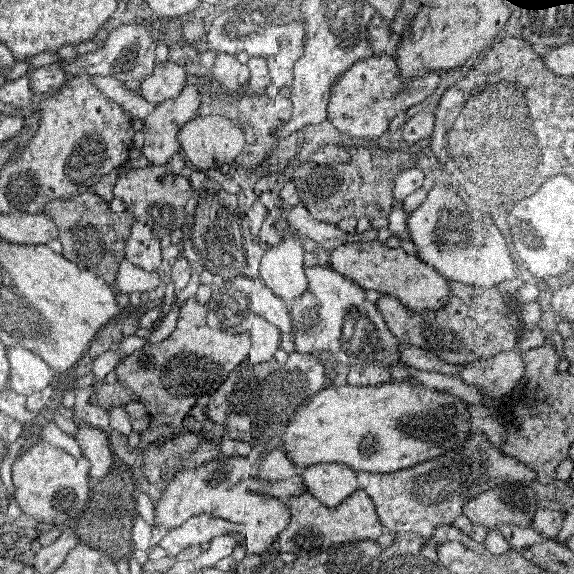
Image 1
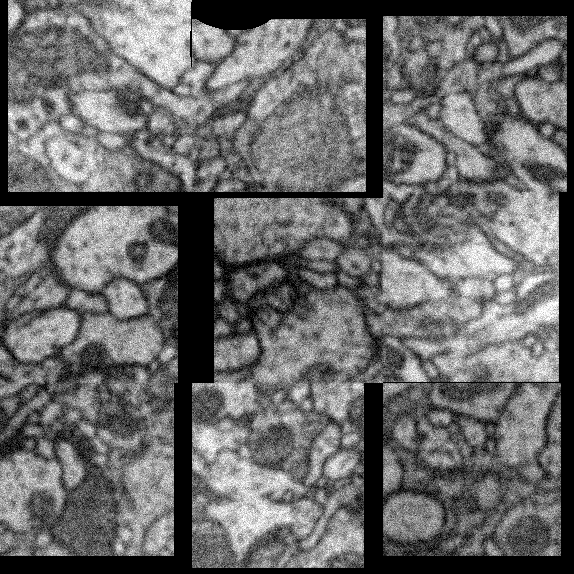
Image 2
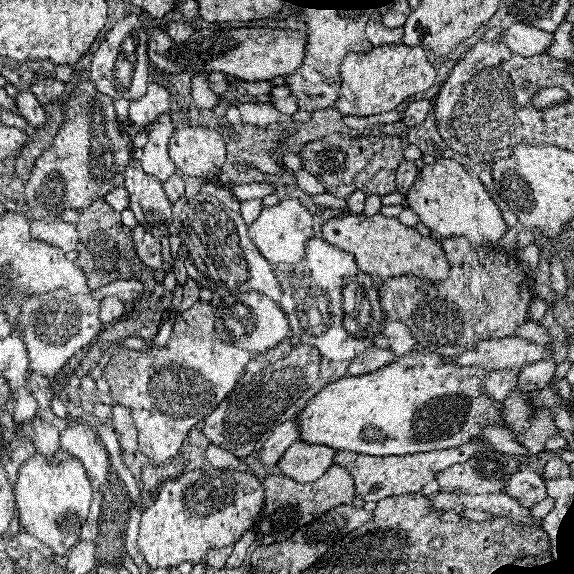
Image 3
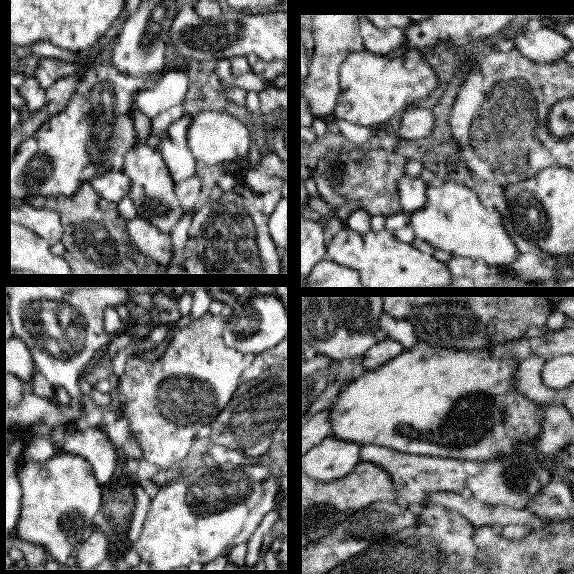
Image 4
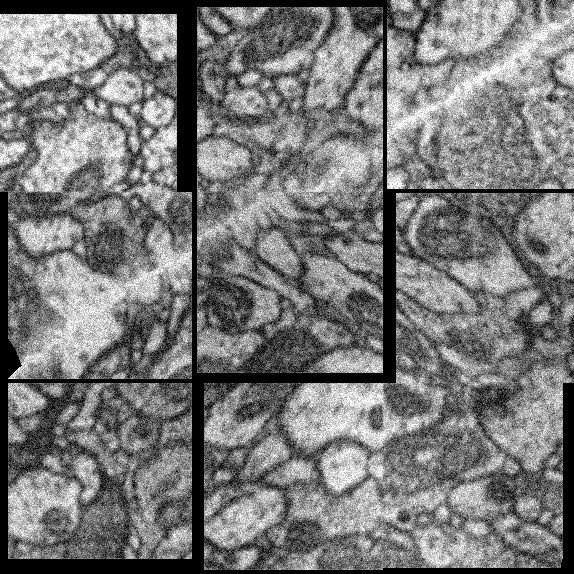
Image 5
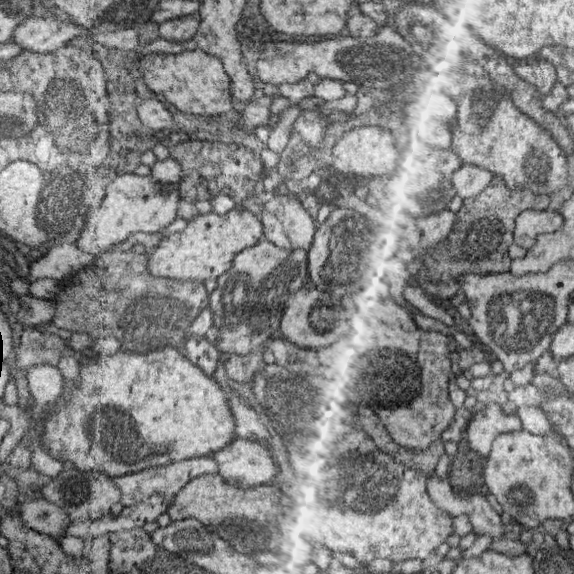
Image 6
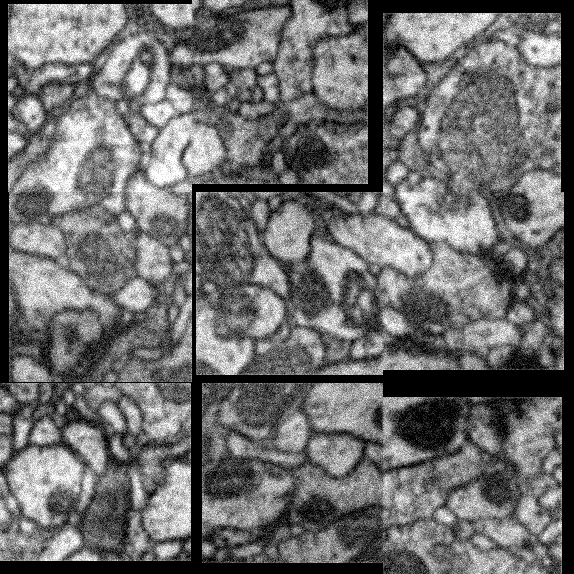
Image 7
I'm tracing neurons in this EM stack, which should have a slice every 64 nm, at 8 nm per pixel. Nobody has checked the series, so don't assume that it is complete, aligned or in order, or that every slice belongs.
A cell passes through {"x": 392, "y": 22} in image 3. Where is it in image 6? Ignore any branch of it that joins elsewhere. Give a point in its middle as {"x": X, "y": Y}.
{"x": 168, "y": 9}

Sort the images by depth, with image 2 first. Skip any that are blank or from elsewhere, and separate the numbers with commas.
2, 5, 1, 7, 3, 4, 6

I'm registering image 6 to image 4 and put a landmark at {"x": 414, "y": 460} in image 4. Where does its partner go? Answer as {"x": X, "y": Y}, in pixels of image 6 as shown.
{"x": 163, "y": 476}

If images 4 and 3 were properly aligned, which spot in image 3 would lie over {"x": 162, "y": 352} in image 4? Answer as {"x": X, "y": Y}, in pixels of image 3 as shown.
{"x": 156, "y": 338}

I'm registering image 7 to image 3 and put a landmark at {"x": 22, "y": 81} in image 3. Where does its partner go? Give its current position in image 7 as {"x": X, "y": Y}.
{"x": 32, "y": 83}

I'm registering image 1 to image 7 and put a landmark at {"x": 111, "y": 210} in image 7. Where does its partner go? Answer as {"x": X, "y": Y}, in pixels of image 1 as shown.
{"x": 102, "y": 195}

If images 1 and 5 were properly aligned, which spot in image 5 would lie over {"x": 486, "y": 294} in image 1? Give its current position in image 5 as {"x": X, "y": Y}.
{"x": 495, "y": 298}

